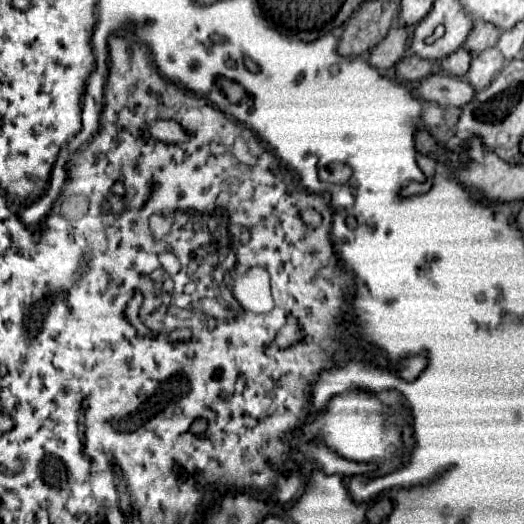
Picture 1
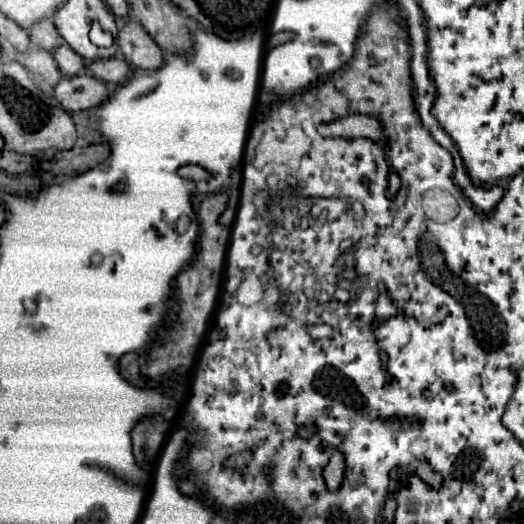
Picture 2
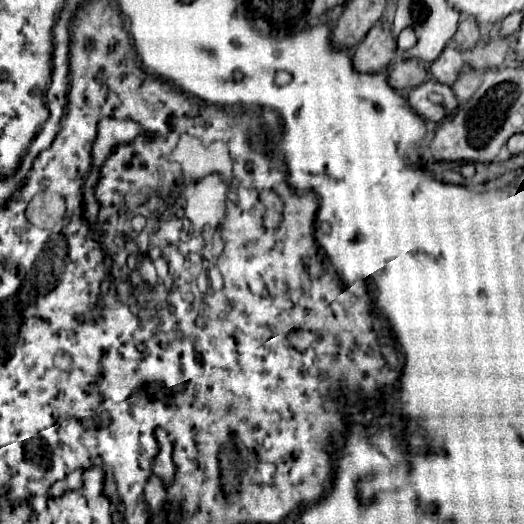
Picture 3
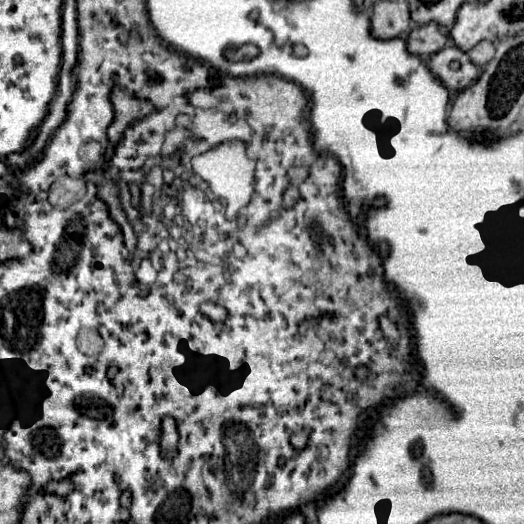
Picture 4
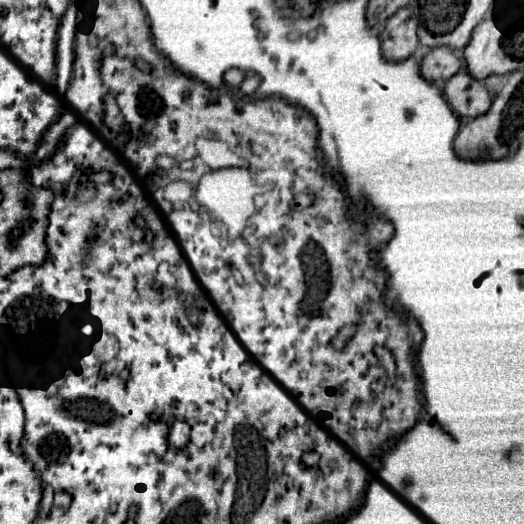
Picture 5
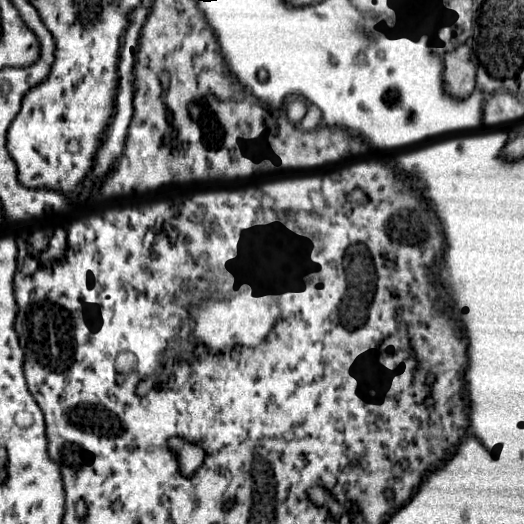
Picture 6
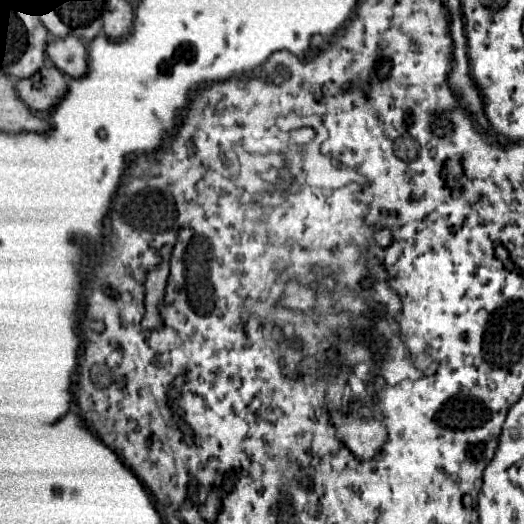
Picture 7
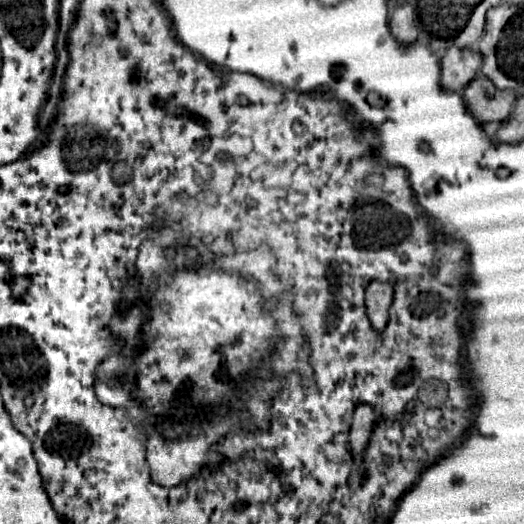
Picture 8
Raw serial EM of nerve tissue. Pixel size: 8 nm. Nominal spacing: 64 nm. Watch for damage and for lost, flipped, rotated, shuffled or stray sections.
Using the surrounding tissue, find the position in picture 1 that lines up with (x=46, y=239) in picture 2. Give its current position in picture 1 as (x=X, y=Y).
(x=484, y=238)

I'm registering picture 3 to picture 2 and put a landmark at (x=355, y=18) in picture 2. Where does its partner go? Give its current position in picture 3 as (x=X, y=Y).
(x=129, y=26)

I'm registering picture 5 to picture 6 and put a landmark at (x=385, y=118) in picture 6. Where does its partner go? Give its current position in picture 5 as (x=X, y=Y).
(x=325, y=77)

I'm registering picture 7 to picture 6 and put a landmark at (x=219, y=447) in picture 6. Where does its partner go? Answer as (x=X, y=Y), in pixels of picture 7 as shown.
(x=331, y=429)

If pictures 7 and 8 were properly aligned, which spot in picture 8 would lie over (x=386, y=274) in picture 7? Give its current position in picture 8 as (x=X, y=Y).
(x=144, y=299)

